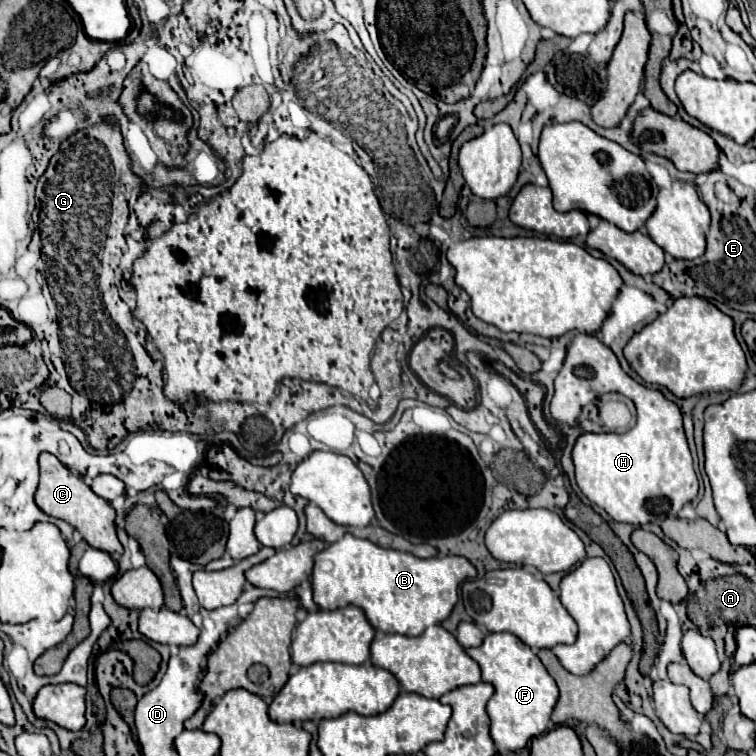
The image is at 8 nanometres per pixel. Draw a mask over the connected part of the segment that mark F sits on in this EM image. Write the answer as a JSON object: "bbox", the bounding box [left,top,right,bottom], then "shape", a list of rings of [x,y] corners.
{"bbox":[466,632,558,750],"shape":[[[490,632],[484,636],[480,646],[474,648],[466,648],[466,654],[478,662],[480,670],[482,670],[482,680],[494,686],[494,694],[488,700],[488,716],[492,720],[490,724],[490,736],[496,742],[498,750],[520,750],[524,748],[532,738],[544,734],[548,730],[548,722],[550,722],[550,714],[552,708],[558,700],[558,688],[556,682],[552,680],[552,676],[548,674],[548,670],[544,668],[544,664],[538,660],[538,656],[514,634],[510,632]]]}

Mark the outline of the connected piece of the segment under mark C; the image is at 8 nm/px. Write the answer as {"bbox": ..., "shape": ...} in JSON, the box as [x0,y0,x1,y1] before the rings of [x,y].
{"bbox":[36,452,122,554],"shape":[[[42,452],[40,454],[40,484],[36,490],[36,504],[42,512],[46,512],[48,516],[54,518],[62,518],[68,524],[72,524],[82,538],[98,550],[104,550],[108,554],[122,554],[122,544],[116,536],[116,528],[114,528],[114,510],[110,508],[110,504],[106,500],[102,500],[100,496],[96,496],[90,486],[86,486],[84,482],[80,482],[78,476],[74,476],[54,454],[50,452]]]}

